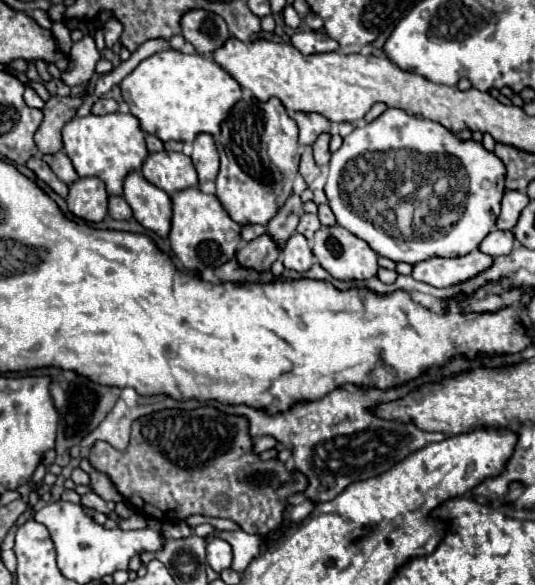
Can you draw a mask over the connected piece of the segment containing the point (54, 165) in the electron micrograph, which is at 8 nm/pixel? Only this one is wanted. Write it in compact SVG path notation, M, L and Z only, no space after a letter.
M63 150L57 152L57 154L43 156L43 160L49 164L49 168L57 174L57 178L59 178L61 182L73 184L73 182L79 178L77 172L75 172L75 168L73 168L73 164L71 164L71 160L69 160L69 156L67 156Z

